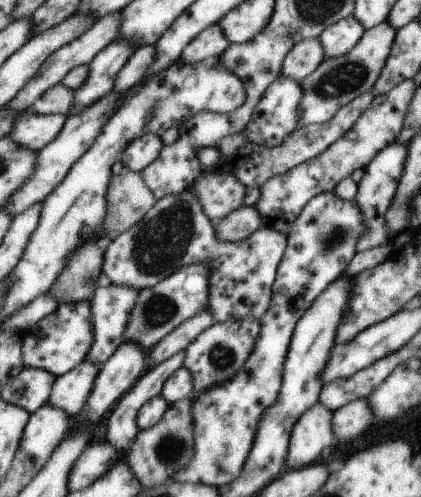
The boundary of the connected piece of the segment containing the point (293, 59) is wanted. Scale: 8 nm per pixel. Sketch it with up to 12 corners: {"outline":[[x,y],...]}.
{"outline":[[319,39],[298,42],[286,54],[280,76],[300,83],[325,57]]}

